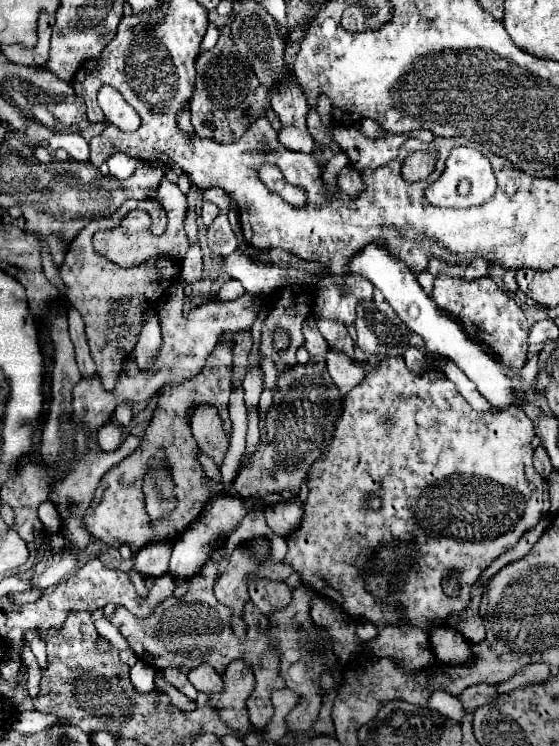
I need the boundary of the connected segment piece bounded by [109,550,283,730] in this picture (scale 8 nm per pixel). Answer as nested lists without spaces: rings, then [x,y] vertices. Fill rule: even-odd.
[[[219,550],[213,552],[213,556],[207,560],[207,564],[201,568],[201,572],[193,578],[193,584],[189,586],[187,594],[183,598],[167,598],[161,602],[149,618],[137,618],[131,614],[127,608],[117,606],[115,612],[109,616],[111,624],[119,628],[119,632],[129,640],[131,650],[139,656],[139,660],[147,662],[155,670],[163,670],[167,666],[187,666],[187,668],[197,668],[201,664],[211,666],[215,672],[223,672],[227,664],[235,658],[249,662],[253,672],[257,674],[257,688],[247,700],[247,712],[251,724],[261,730],[267,720],[273,714],[273,706],[269,703],[269,696],[273,690],[283,688],[283,680],[279,678],[279,658],[275,648],[271,648],[269,638],[263,634],[267,628],[267,618],[259,612],[259,608],[248,601],[243,608],[243,622],[245,622],[245,642],[237,638],[233,632],[233,610],[225,604],[221,604],[213,594],[211,586],[217,576],[217,562],[219,562]]]

